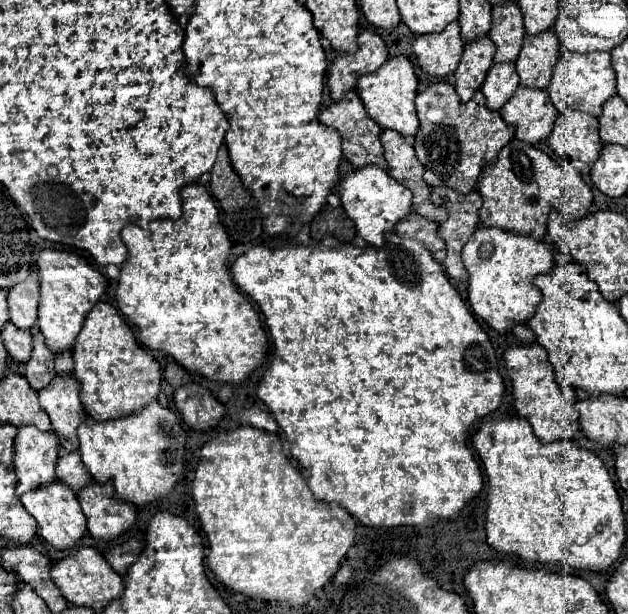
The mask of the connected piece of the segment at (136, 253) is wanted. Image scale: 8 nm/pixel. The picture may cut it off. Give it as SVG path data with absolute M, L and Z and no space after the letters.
M190 184L182 190L182 200L180 220L160 220L154 224L154 232L134 224L122 230L128 260L120 268L120 282L116 290L118 308L138 328L138 340L146 348L166 352L192 374L200 374L220 384L242 384L266 360L270 346L268 334L264 332L252 304L238 292L230 278L228 256L232 244L220 224L215 199L204 186Z

